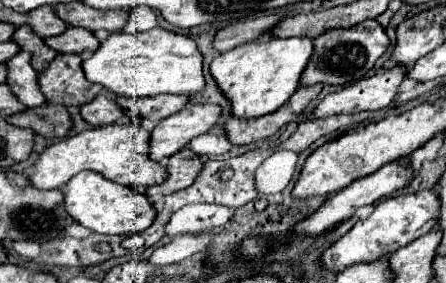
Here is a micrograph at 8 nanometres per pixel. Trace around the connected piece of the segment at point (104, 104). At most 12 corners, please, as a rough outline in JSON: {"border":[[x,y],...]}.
{"border":[[99,94],[81,106],[93,126],[121,120],[125,114],[115,94]]}

